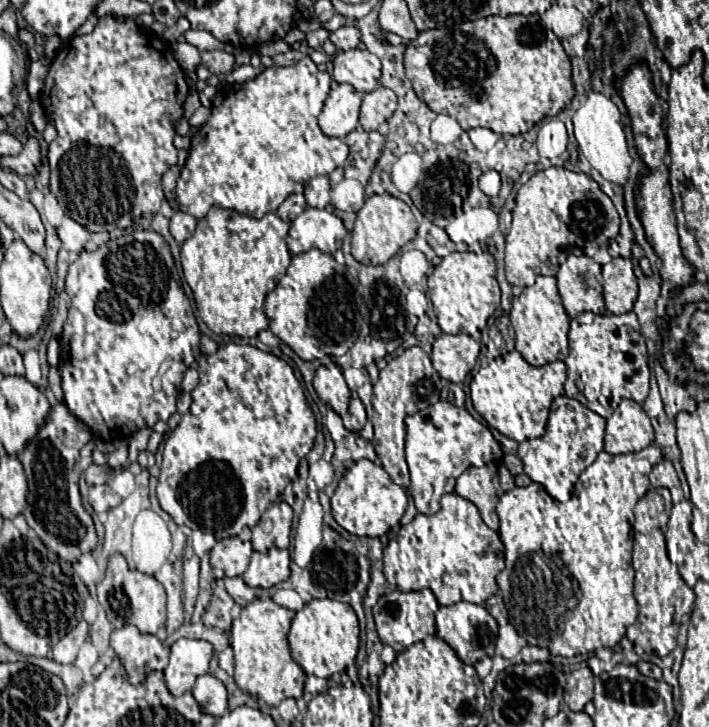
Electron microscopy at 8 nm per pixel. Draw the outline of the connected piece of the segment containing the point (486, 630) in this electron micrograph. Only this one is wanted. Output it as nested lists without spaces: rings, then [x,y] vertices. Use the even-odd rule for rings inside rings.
[[[463,600],[453,606],[441,606],[435,614],[435,622],[437,636],[443,638],[465,664],[475,664],[483,656],[493,656],[497,640],[497,620],[487,612],[485,606],[477,606]]]

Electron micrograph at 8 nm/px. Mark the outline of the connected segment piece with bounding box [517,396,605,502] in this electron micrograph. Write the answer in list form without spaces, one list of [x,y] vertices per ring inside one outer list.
[[[557,396],[551,404],[545,436],[525,440],[523,444],[519,444],[517,454],[523,460],[525,474],[533,482],[541,484],[551,498],[567,502],[571,498],[579,474],[591,462],[595,462],[597,454],[603,450],[603,434],[605,434],[605,420],[599,414],[587,410],[581,402],[575,402],[573,398]]]

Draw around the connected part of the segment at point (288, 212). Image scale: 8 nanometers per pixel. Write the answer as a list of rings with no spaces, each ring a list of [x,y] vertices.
[[[291,194],[277,210],[277,214],[285,220],[285,222],[293,222],[307,206],[307,200],[303,194]]]

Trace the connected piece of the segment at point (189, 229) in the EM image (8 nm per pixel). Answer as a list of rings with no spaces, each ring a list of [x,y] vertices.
[[[177,210],[177,212],[173,214],[173,218],[171,218],[171,236],[173,236],[179,244],[183,244],[189,236],[193,236],[195,226],[197,226],[197,220],[195,220],[193,216]]]

